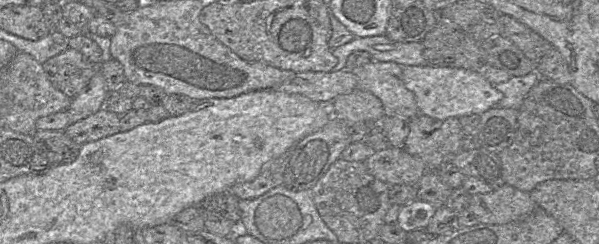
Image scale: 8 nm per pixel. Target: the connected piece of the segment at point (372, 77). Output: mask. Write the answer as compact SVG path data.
M372 60L353 71L357 79L357 89L375 95L383 105L385 116L397 116L410 120L419 113L414 94L404 84L402 66L394 62Z

